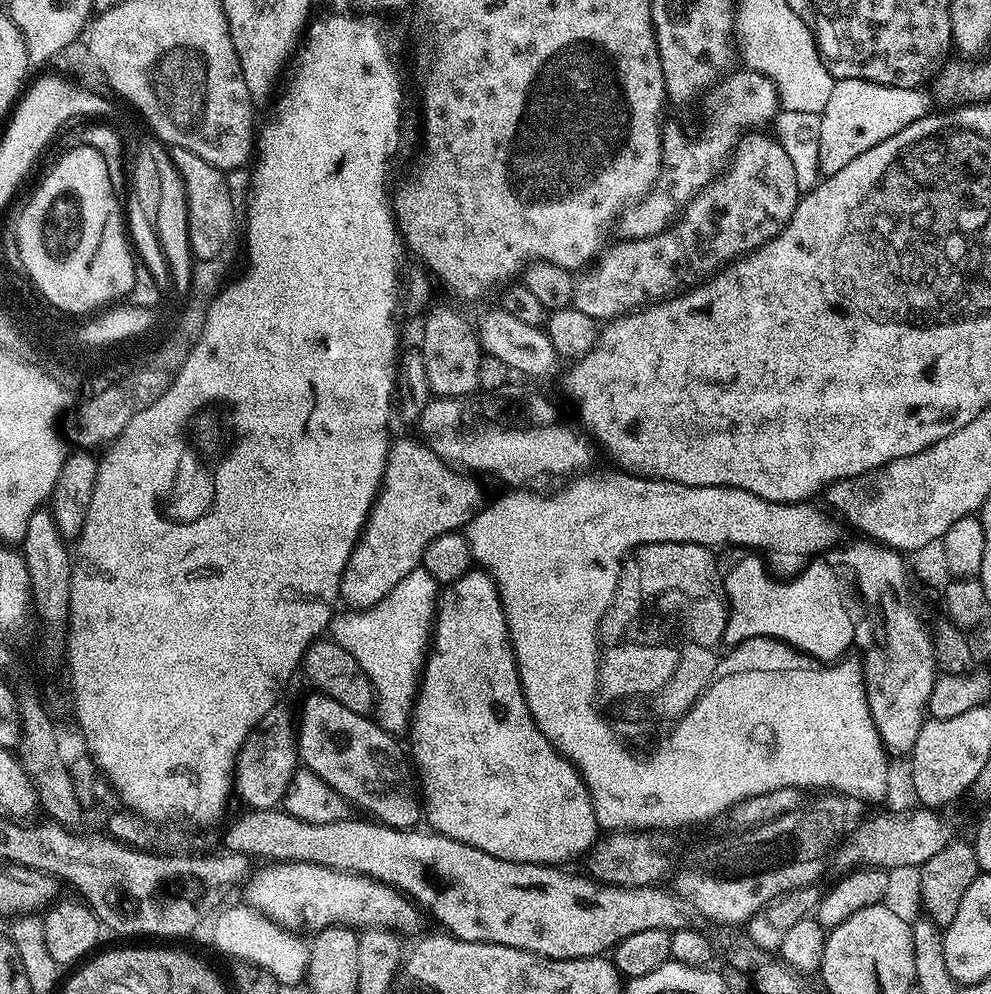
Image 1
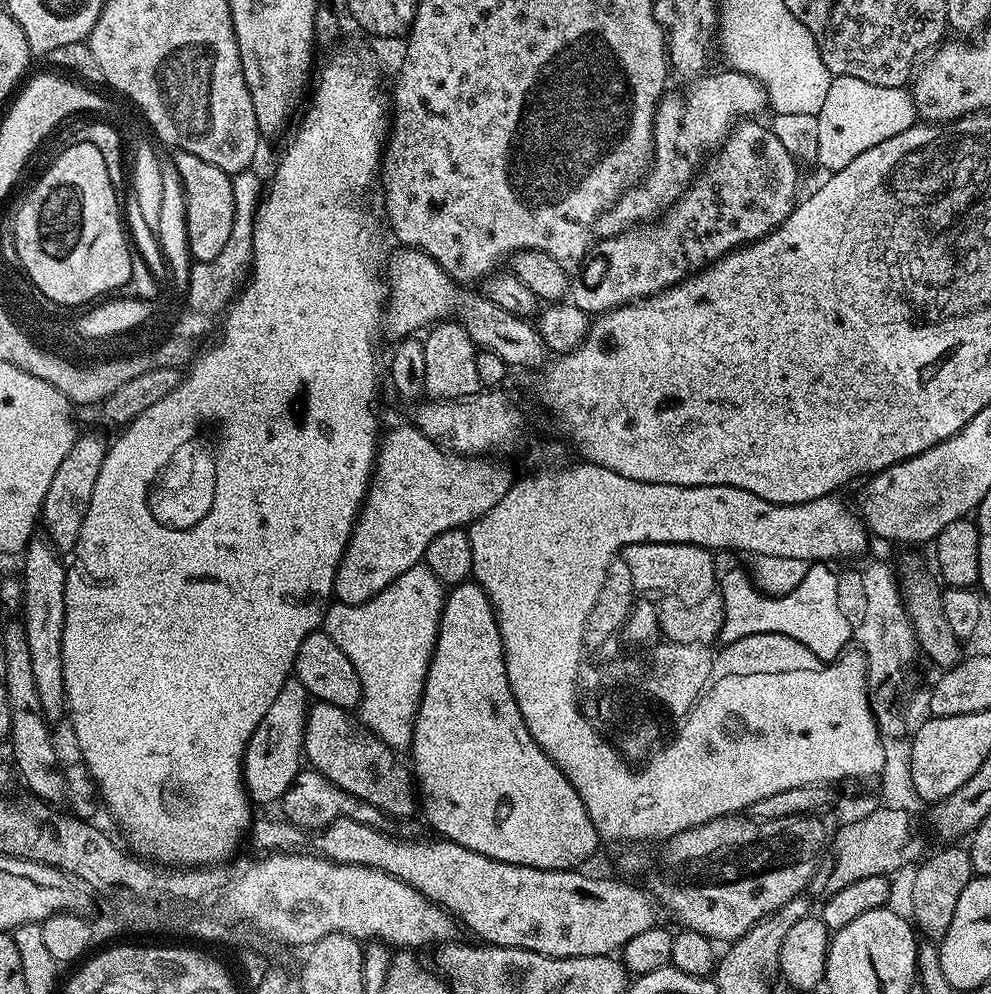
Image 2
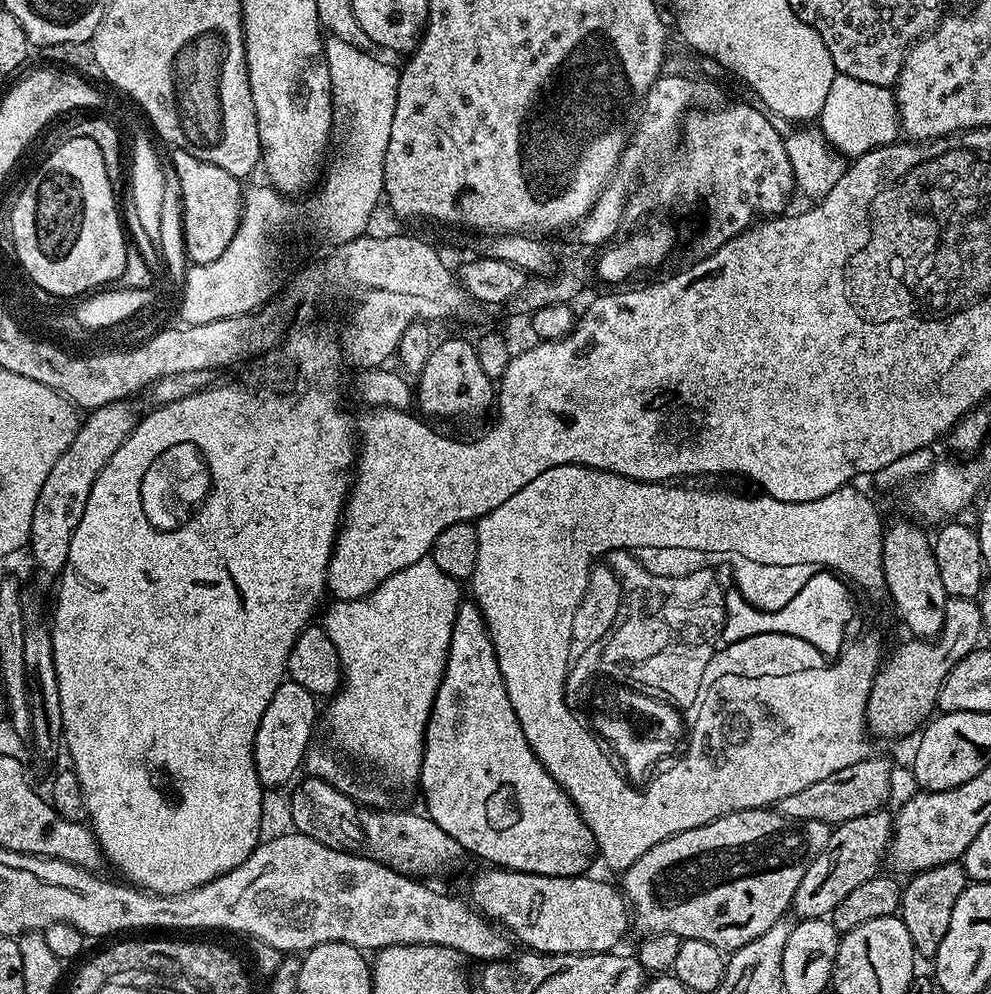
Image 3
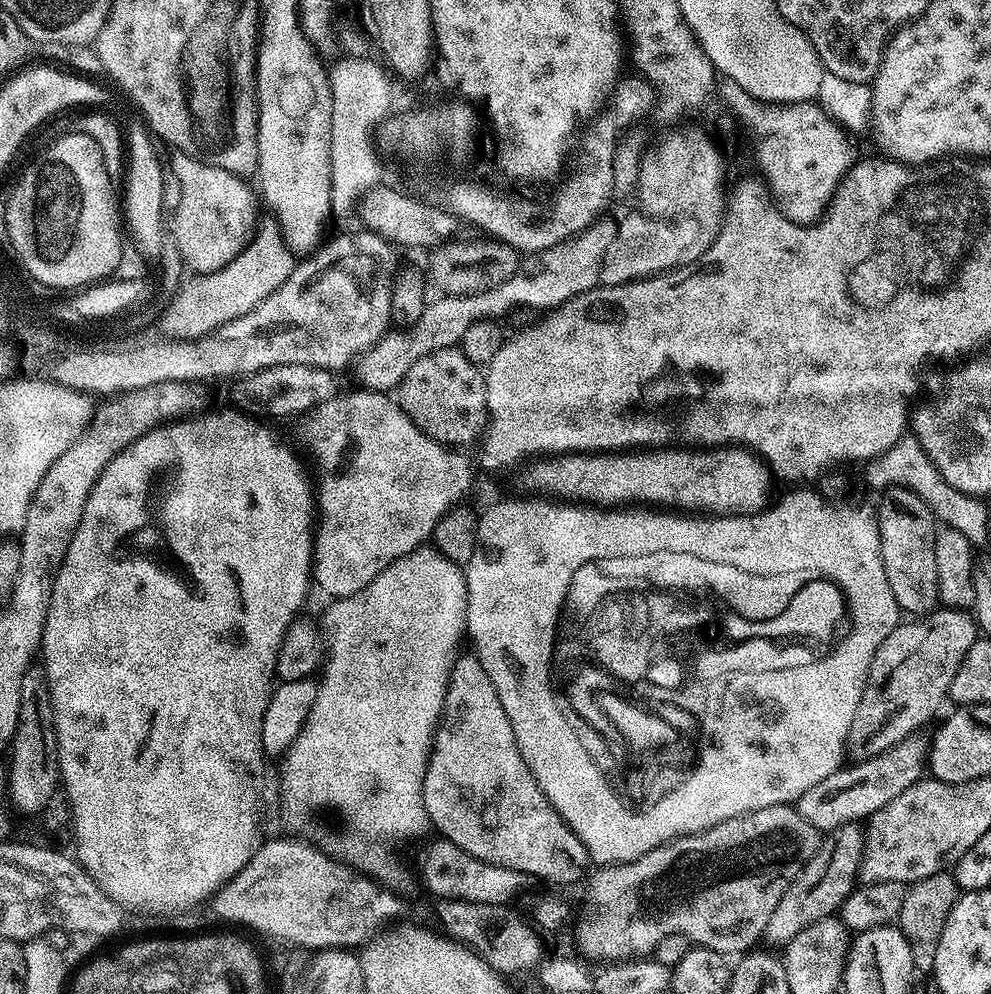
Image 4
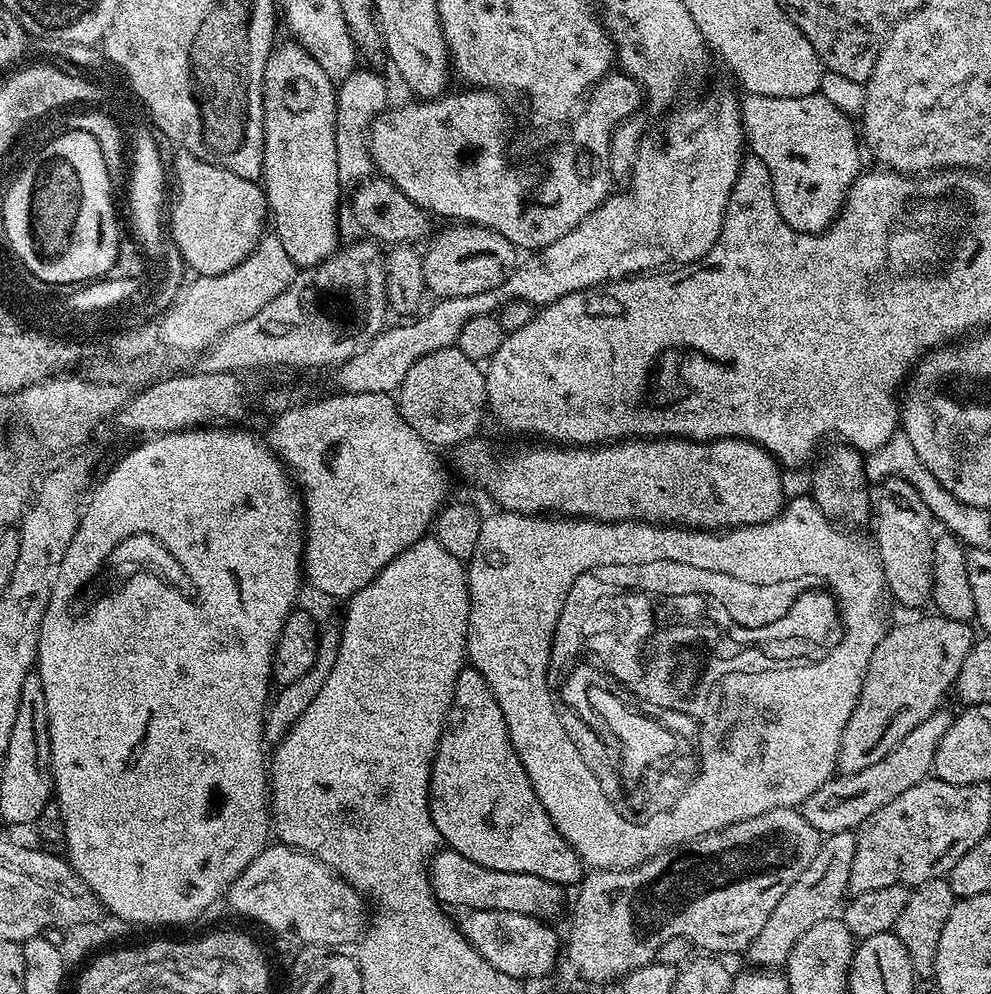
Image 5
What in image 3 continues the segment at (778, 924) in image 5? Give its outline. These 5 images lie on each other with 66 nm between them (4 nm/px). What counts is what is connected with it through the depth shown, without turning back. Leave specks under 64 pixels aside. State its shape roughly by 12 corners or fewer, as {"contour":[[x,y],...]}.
{"contour":[[893,813],[835,825],[791,911],[823,920],[880,871]]}

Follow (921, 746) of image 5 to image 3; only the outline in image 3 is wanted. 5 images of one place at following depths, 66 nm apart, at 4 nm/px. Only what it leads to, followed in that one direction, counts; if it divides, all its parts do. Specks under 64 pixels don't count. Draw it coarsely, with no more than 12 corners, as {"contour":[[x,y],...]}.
{"contour":[[872,754],[778,810],[835,826],[881,811],[891,762]]}

